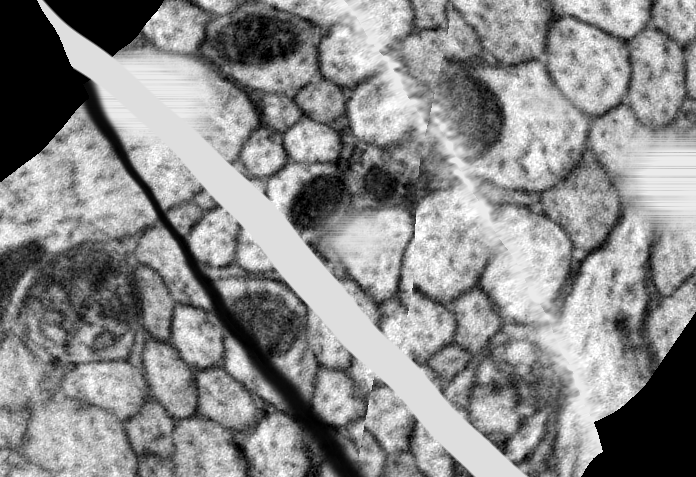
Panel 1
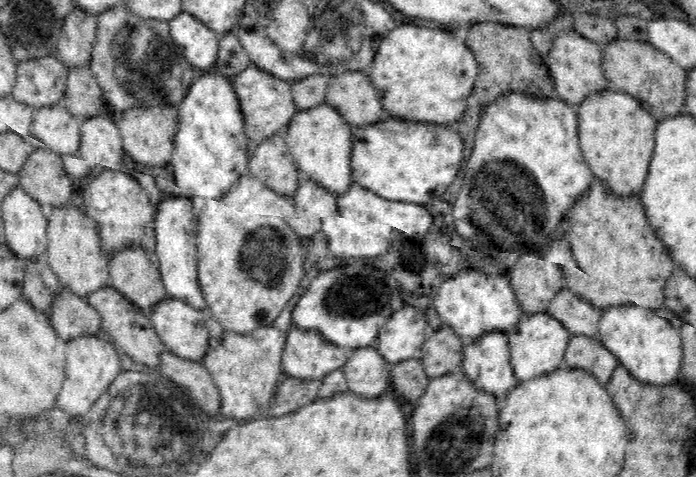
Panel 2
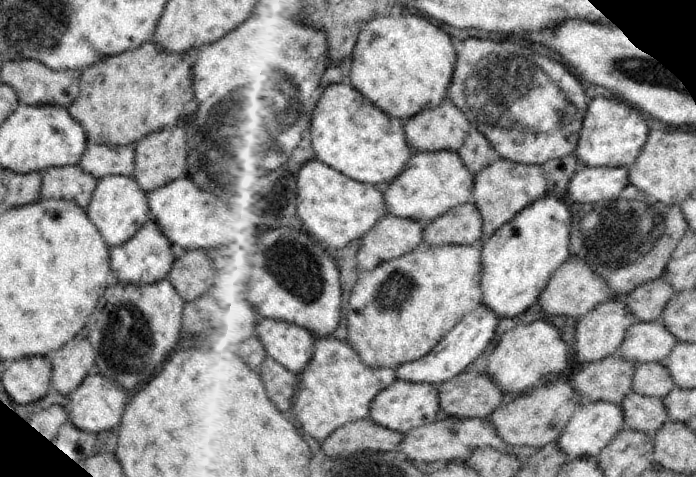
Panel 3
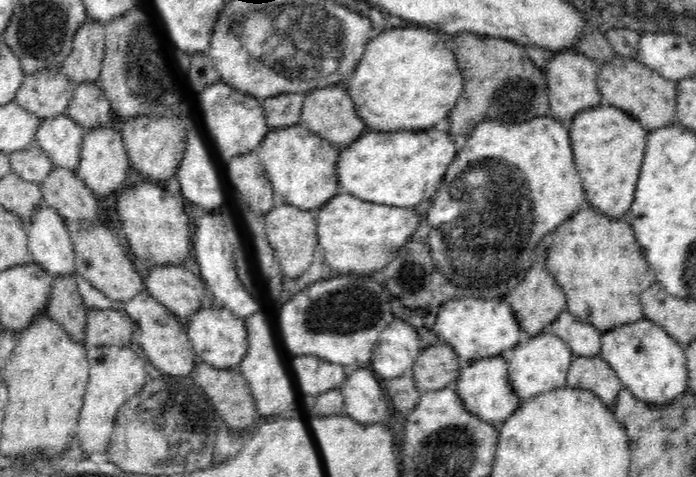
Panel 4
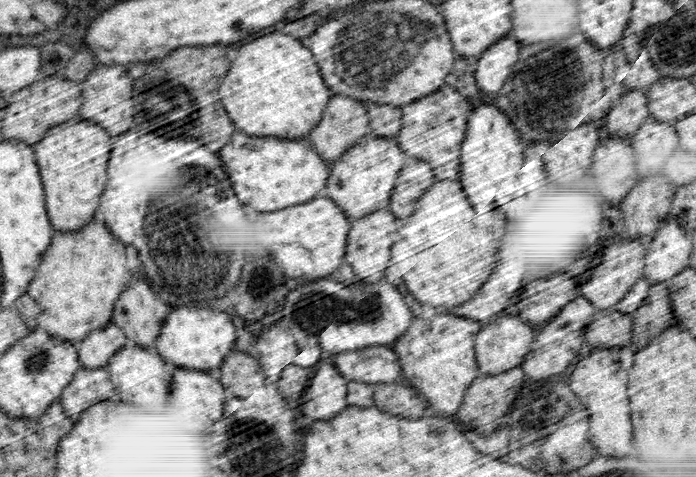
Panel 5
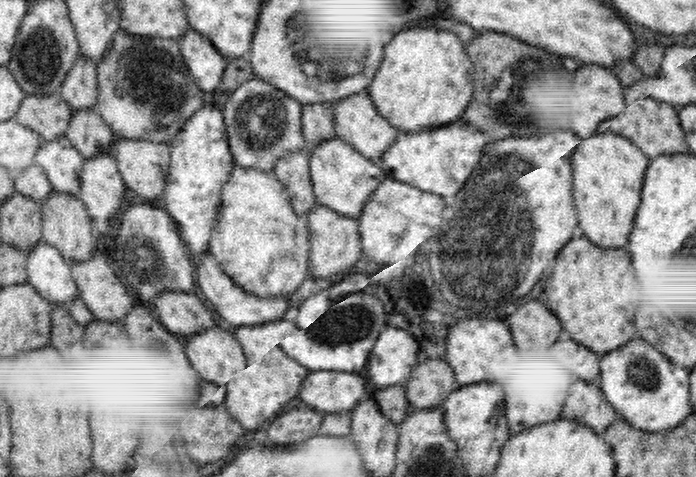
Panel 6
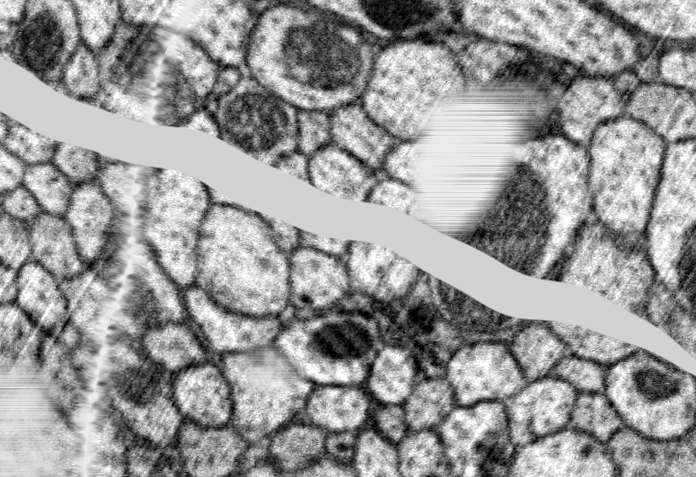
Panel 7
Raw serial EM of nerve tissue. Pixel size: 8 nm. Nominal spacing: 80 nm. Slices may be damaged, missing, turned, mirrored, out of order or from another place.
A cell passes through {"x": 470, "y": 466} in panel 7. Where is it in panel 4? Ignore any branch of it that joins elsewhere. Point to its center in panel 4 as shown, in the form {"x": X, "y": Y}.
{"x": 482, "y": 387}

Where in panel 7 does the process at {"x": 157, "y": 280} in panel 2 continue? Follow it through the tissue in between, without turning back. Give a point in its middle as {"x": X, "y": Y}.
{"x": 173, "y": 347}

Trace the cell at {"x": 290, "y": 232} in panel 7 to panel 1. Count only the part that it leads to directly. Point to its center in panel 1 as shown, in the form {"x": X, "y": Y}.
{"x": 335, "y": 402}

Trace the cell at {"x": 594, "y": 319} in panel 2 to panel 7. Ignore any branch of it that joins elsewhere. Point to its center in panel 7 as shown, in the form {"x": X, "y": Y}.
{"x": 586, "y": 376}

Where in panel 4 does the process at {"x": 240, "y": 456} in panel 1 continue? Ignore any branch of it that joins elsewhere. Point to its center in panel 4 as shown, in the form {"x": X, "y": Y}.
{"x": 99, "y": 258}

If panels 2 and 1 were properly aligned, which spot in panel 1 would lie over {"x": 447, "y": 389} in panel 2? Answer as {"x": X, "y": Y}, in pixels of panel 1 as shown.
{"x": 288, "y": 76}

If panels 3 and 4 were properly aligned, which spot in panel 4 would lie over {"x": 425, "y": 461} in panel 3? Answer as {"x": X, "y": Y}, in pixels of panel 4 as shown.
{"x": 159, "y": 362}

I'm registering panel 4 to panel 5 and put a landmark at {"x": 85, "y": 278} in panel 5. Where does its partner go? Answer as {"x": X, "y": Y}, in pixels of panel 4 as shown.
{"x": 593, "y": 273}

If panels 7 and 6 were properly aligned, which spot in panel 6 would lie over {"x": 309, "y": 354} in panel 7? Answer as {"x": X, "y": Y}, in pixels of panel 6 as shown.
{"x": 305, "y": 344}

